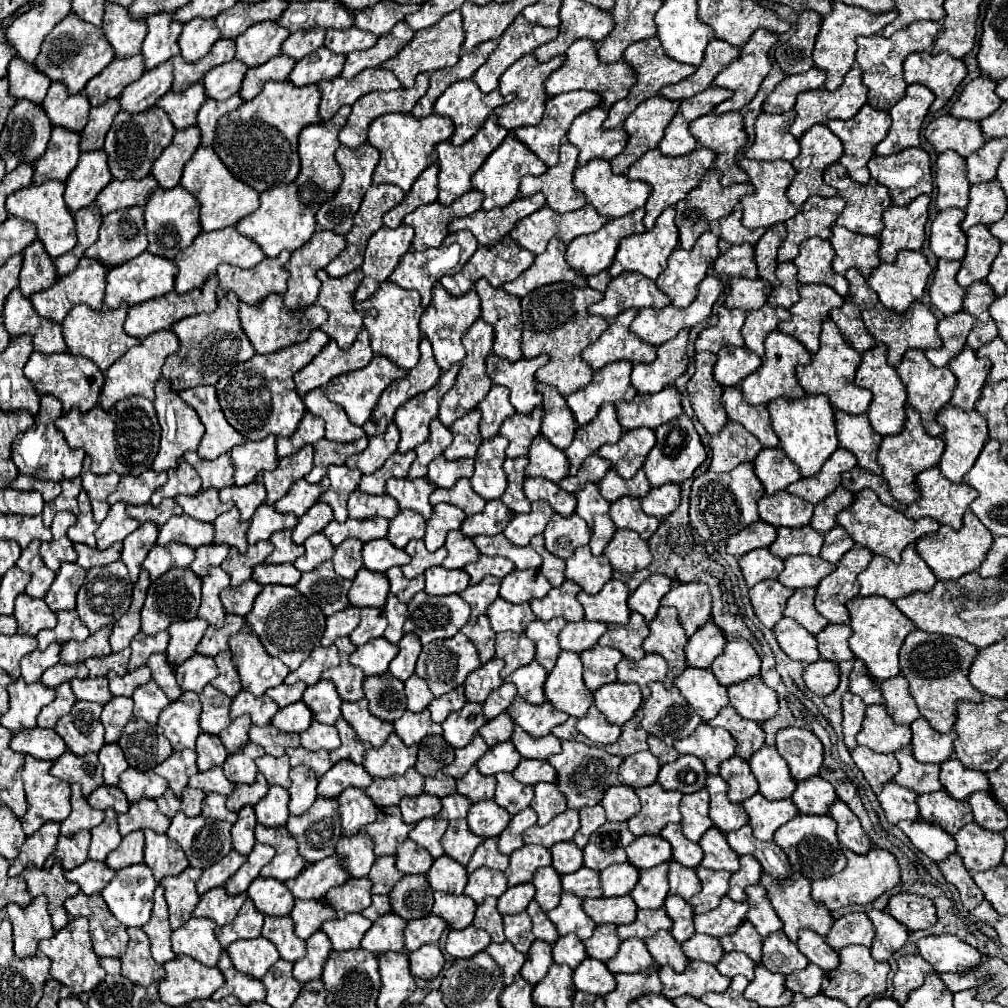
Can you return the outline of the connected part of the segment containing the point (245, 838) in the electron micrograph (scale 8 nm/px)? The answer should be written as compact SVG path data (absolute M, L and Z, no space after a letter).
M245 805L237 815L239 815L239 819L231 829L233 849L237 849L241 855L249 855L249 851L255 845L255 835L253 835L255 825L257 825L255 811L253 811L251 805Z

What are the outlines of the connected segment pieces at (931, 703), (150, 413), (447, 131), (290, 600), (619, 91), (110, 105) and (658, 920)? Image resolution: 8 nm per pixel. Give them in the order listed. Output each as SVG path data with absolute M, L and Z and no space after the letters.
M913 631L905 637L901 651L899 651L899 663L901 673L911 685L911 695L917 701L917 707L921 711L921 717L929 721L939 733L949 733L957 719L957 701L961 699L973 699L977 703L983 701L983 693L979 693L967 679L969 667L973 659L977 657L979 649L971 643L965 643L959 637L941 637L937 633L923 633Z
M141 395L119 401L107 413L99 405L85 413L73 407L69 415L61 415L55 425L59 431L63 431L69 447L85 449L85 453L93 459L91 471L99 475L109 471L117 471L119 475L141 475L145 469L151 467L159 451L161 427L153 403Z
M387 113L377 117L369 127L369 143L381 151L379 165L373 173L373 183L393 183L409 193L415 179L437 159L435 147L451 139L455 125L449 117L431 113L429 117L415 119L411 113Z
M265 585L245 619L251 625L253 633L259 635L267 653L281 659L291 671L305 661L305 655L309 655L313 647L317 647L325 631L325 615L321 609L309 603L295 587L285 585Z
M577 39L569 49L567 49L567 59L565 65L559 67L549 79L547 79L547 93L549 95L559 95L575 89L587 89L603 95L603 109L609 109L613 103L619 99L627 97L631 87L635 85L635 71L631 69L629 63L625 61L615 61L615 63L601 63L597 57L597 47L595 41L591 39Z
M109 99L107 103L91 109L89 123L81 131L81 151L103 149L105 135L107 135L111 123L119 111L121 111L119 99Z
M665 907L659 909L643 909L639 911L637 919L633 923L617 927L617 933L621 939L637 937L637 939L649 939L649 935L655 935L659 929L671 929L673 921L667 915Z

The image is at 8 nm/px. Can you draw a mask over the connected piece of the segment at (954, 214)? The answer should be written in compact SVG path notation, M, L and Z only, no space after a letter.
M945 209L935 217L931 225L931 249L939 259L963 259L967 249L967 237L961 231L963 219L963 209Z

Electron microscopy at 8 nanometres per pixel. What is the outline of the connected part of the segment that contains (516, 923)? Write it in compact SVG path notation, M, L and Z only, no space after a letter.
M527 911L515 913L515 915L503 915L505 921L505 937L521 951L527 953L531 943L535 941L535 935L531 933L531 917L527 915Z

